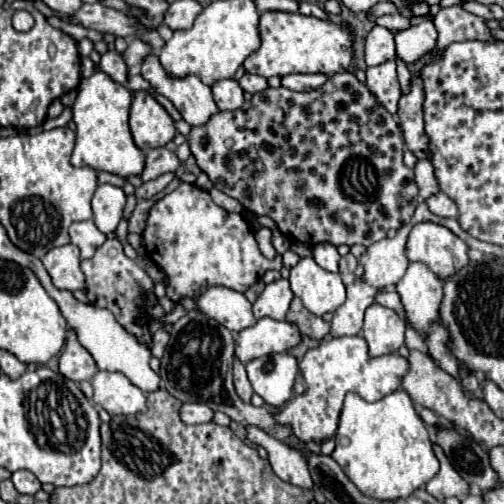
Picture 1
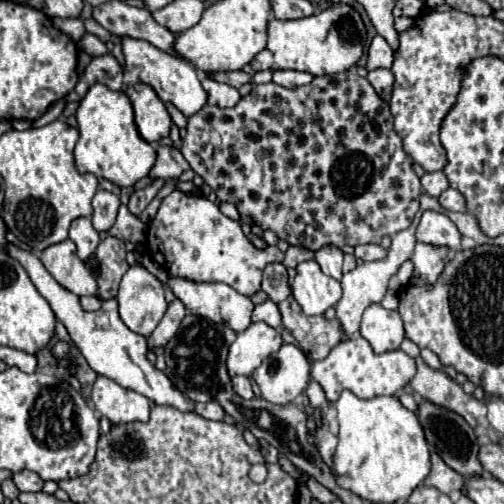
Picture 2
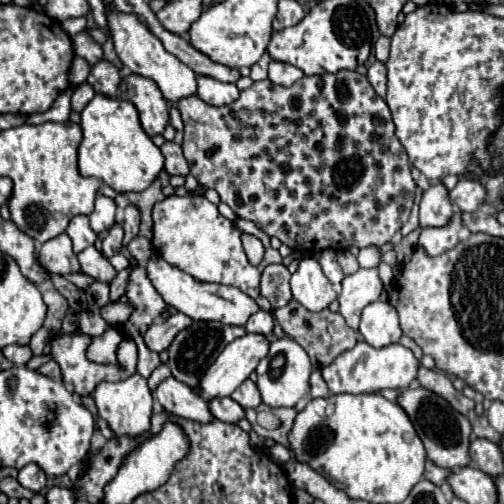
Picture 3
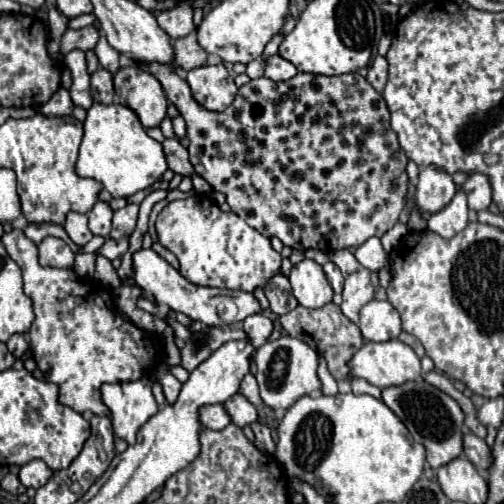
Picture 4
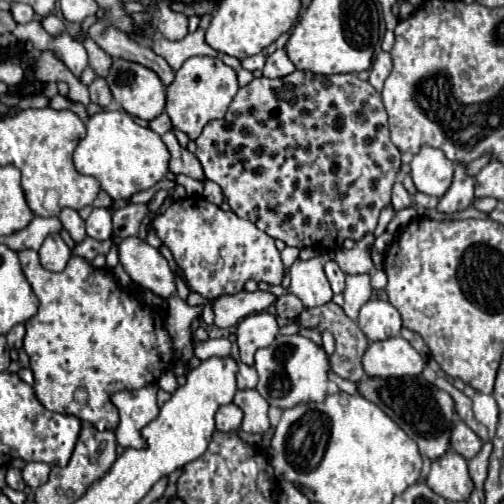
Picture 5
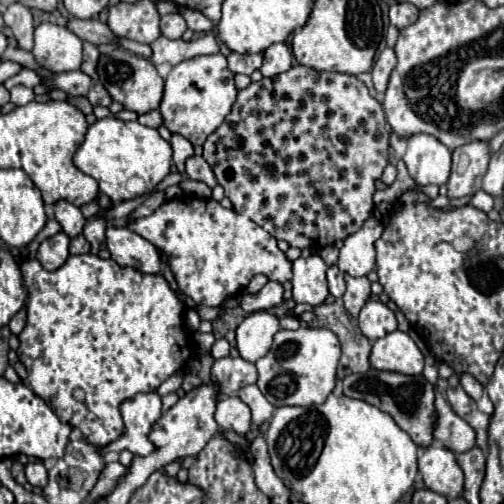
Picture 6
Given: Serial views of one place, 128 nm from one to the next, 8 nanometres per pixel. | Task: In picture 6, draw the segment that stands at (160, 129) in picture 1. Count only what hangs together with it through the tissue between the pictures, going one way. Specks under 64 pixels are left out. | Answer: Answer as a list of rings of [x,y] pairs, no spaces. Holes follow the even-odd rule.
[[[114,48],[100,56],[98,74],[100,74],[100,82],[104,84],[104,88],[112,96],[112,100],[120,102],[126,110],[132,110],[140,116],[140,114],[146,114],[160,106],[162,92],[164,92],[164,80],[160,78],[160,74],[156,72],[156,68],[150,60],[144,60],[142,56],[130,54],[122,48]]]

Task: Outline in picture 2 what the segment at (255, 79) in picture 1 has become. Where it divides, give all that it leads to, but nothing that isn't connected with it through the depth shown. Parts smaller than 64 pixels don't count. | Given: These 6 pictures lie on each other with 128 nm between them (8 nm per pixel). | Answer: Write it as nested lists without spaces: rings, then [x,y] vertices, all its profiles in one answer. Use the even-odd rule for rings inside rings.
[[[238,70],[238,72],[218,72],[218,74],[210,74],[210,76],[218,82],[226,82],[234,88],[240,88],[242,84],[252,82],[252,74],[244,74],[242,70]]]

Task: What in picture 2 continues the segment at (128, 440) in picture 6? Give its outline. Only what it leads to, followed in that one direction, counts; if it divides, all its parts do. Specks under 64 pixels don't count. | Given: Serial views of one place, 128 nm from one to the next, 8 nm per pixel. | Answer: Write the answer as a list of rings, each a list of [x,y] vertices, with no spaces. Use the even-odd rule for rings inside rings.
[[[98,376],[92,386],[94,408],[106,416],[112,424],[148,420],[150,400],[134,390],[126,390],[116,384],[112,378]]]

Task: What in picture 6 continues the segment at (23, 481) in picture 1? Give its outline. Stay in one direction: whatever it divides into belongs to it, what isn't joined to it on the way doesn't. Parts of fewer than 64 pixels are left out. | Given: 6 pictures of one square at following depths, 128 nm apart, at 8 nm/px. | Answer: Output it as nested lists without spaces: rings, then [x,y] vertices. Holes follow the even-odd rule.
[[[28,462],[26,464],[26,478],[34,488],[44,488],[48,482],[48,472],[42,462]]]

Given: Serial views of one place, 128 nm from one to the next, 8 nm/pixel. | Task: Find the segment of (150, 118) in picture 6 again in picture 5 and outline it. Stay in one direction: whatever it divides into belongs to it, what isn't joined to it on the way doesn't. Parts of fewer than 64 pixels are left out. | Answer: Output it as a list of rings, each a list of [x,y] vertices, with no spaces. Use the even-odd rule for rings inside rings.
[[[162,112],[158,118],[154,118],[152,122],[150,122],[150,128],[156,132],[156,134],[166,134],[166,132],[170,132],[172,130],[172,122],[170,122],[170,116],[166,114],[166,112]]]

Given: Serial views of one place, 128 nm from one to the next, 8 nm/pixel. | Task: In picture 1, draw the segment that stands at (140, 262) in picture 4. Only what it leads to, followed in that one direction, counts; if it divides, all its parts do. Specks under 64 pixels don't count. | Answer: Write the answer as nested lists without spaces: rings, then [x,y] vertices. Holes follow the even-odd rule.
[[[212,286],[200,298],[196,298],[196,304],[202,314],[214,318],[232,332],[242,332],[244,328],[256,324],[252,304],[242,292],[224,286]]]

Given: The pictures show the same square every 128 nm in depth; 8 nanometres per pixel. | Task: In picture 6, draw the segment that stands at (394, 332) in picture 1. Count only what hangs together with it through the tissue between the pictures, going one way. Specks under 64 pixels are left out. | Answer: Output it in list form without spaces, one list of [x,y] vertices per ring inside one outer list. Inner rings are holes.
[[[368,300],[358,316],[358,328],[370,342],[376,342],[388,332],[398,330],[398,322],[394,312],[386,304],[382,304],[380,300]]]

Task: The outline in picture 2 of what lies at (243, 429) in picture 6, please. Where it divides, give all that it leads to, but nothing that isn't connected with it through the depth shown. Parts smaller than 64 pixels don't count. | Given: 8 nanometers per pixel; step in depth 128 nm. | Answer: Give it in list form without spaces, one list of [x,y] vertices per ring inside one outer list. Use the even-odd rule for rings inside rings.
[[[8,244],[8,248],[4,248],[4,252],[8,252],[14,260],[18,260],[24,270],[28,272],[32,284],[38,288],[38,292],[48,300],[48,304],[52,306],[56,318],[66,326],[72,342],[78,346],[78,350],[82,352],[82,356],[88,360],[90,368],[102,376],[108,376],[112,380],[116,380],[120,386],[136,390],[140,394],[144,394],[146,398],[150,398],[154,404],[170,404],[178,410],[192,410],[194,404],[182,394],[178,392],[172,382],[168,380],[168,376],[158,370],[154,364],[150,364],[150,360],[146,358],[148,354],[148,338],[140,336],[136,332],[132,332],[118,314],[118,302],[116,300],[108,300],[102,304],[100,310],[96,312],[86,312],[80,304],[80,298],[68,290],[64,290],[52,276],[50,272],[44,268],[44,264],[40,262],[40,258],[32,252],[32,250],[22,250],[16,244]]]

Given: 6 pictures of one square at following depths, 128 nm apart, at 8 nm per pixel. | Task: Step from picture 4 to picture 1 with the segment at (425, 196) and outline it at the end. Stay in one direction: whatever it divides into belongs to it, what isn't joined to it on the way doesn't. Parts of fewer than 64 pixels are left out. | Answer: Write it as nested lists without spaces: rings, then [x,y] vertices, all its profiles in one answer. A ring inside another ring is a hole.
[[[420,222],[408,236],[406,256],[410,262],[428,264],[444,282],[452,272],[460,272],[468,264],[468,246],[444,226]]]

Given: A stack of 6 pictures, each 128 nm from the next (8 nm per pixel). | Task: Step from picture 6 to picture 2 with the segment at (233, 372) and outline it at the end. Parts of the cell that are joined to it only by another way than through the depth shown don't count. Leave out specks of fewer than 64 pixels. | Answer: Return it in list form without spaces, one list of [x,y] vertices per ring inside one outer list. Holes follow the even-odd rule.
[[[234,376],[232,378],[232,384],[234,384],[234,392],[240,394],[242,398],[250,400],[254,394],[252,394],[252,382],[248,376]]]

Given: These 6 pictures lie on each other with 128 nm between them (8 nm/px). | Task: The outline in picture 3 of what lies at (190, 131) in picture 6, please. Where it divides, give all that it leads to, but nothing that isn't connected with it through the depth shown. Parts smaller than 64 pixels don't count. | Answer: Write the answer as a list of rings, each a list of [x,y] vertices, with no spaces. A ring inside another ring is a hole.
[[[198,76],[198,98],[210,106],[226,106],[238,98],[236,84],[218,82],[208,76]]]

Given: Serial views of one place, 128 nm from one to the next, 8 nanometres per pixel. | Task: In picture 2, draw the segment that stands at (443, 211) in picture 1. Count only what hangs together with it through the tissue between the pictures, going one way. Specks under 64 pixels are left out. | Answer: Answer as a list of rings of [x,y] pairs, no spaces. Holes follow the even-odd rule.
[[[454,188],[444,190],[444,192],[440,194],[438,202],[440,202],[440,206],[442,206],[444,210],[450,210],[450,212],[464,212],[464,210],[466,210],[464,196],[462,196],[458,190],[454,190]]]

